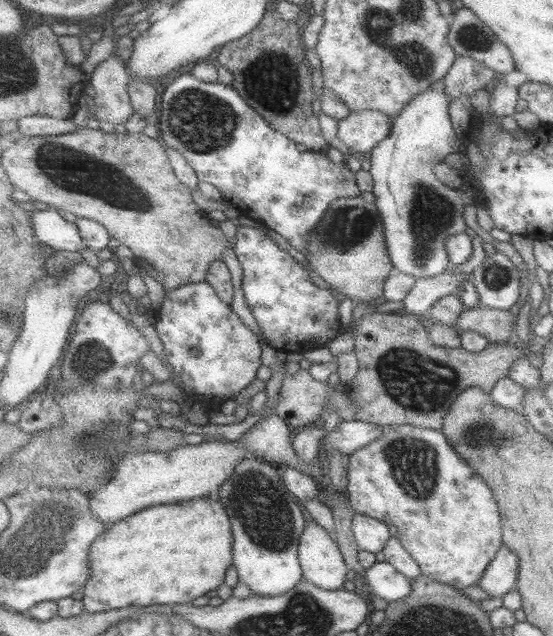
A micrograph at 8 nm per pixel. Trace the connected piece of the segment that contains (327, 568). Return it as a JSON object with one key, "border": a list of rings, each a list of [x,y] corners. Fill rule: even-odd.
{"border":[[[317,521],[309,522],[305,530],[300,561],[305,578],[323,589],[343,589],[352,571],[333,533]]]}

